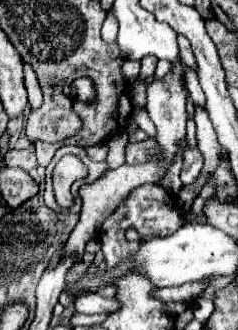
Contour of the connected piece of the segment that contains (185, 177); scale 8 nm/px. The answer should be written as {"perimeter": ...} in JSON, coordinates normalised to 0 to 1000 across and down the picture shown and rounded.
{"perimeter":[[[786,421],[761,427],[761,458],[769,458],[761,548],[769,548],[769,561],[803,561],[803,555],[828,542],[828,530],[836,530],[836,518],[845,518],[845,506],[853,506],[853,476],[845,476],[845,464],[828,458],[828,445],[811,445],[811,452],[786,445]]]}

